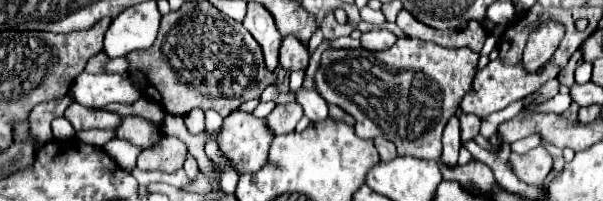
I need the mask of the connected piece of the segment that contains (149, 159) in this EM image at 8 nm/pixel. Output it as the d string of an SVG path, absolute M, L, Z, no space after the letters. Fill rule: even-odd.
M164 138L154 146L154 150L142 150L138 156L140 170L162 170L162 172L176 172L182 168L186 158L186 144L178 138Z

